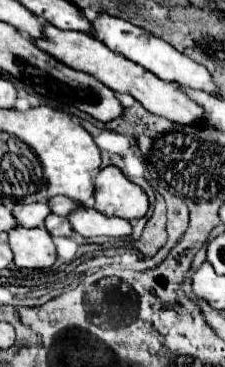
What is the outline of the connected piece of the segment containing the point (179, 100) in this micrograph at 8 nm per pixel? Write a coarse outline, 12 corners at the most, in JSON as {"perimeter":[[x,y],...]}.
{"perimeter":[[48,23],[44,51],[180,125],[204,109],[86,33]]}

